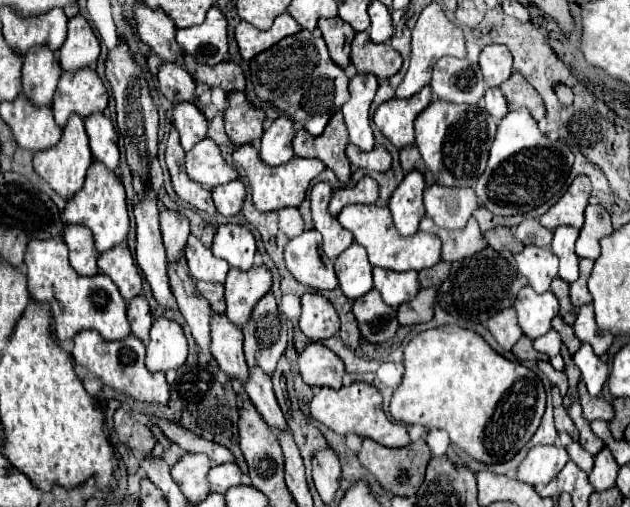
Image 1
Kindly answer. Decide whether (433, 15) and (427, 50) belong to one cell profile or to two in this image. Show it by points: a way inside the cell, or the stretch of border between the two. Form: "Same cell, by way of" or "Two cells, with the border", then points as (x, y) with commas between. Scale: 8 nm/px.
Same cell, by way of (430, 33)

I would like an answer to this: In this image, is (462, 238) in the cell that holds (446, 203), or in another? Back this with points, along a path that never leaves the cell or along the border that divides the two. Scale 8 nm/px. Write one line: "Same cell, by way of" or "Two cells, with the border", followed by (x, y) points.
Two cells, with the border (426, 216), (430, 217), (437, 227), (441, 227), (441, 229), (446, 229), (447, 231), (462, 229), (468, 223), (468, 220), (472, 216)

